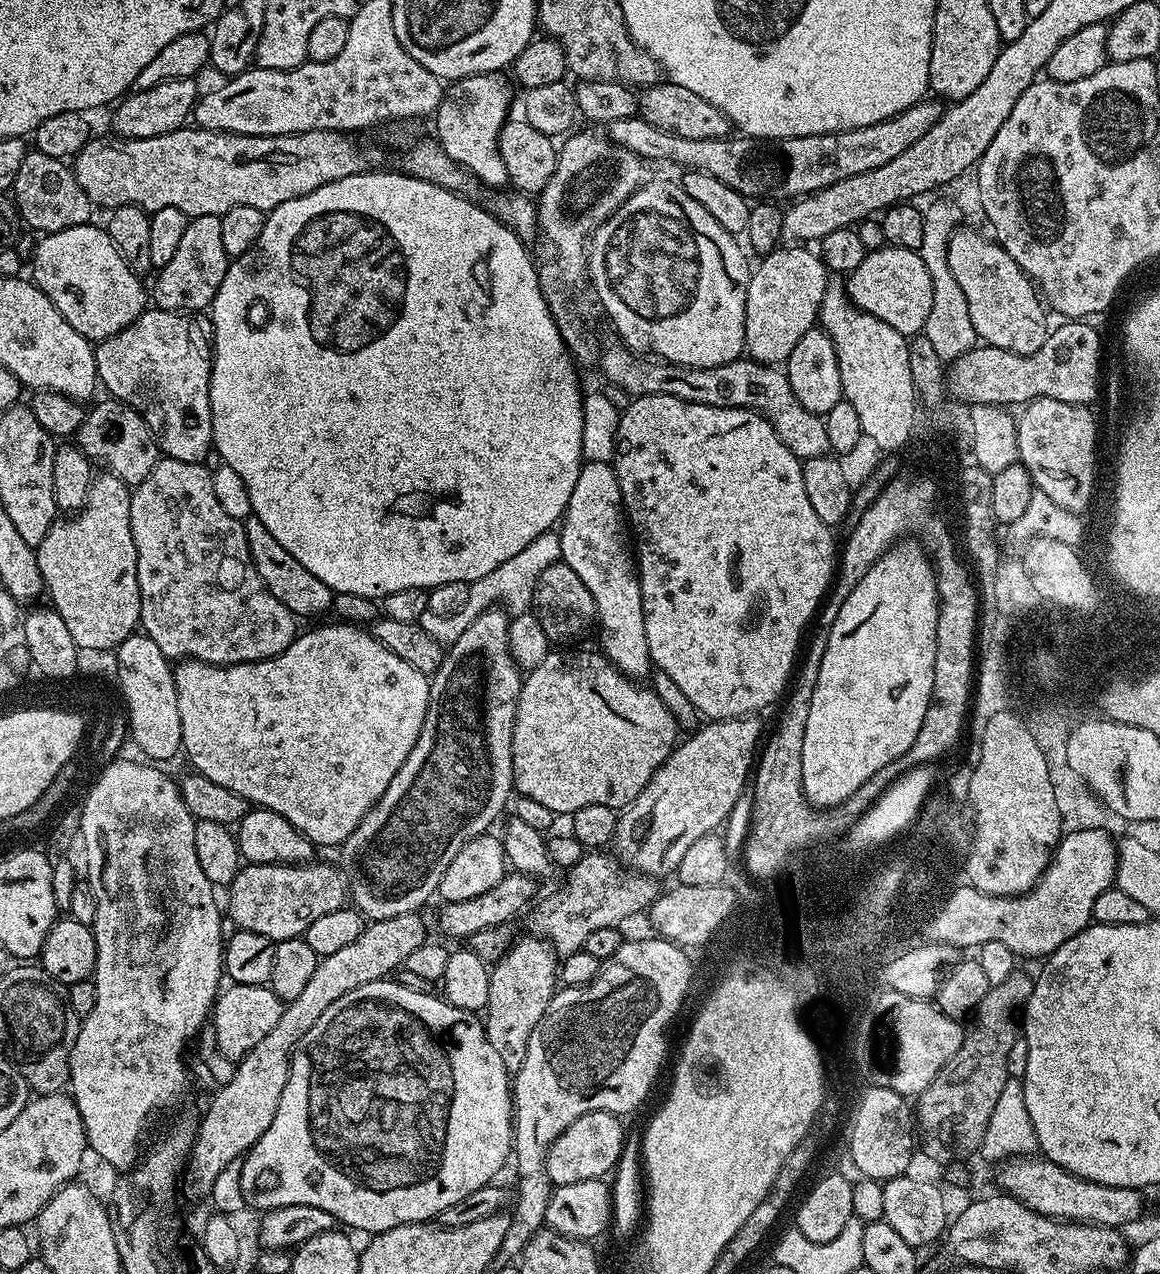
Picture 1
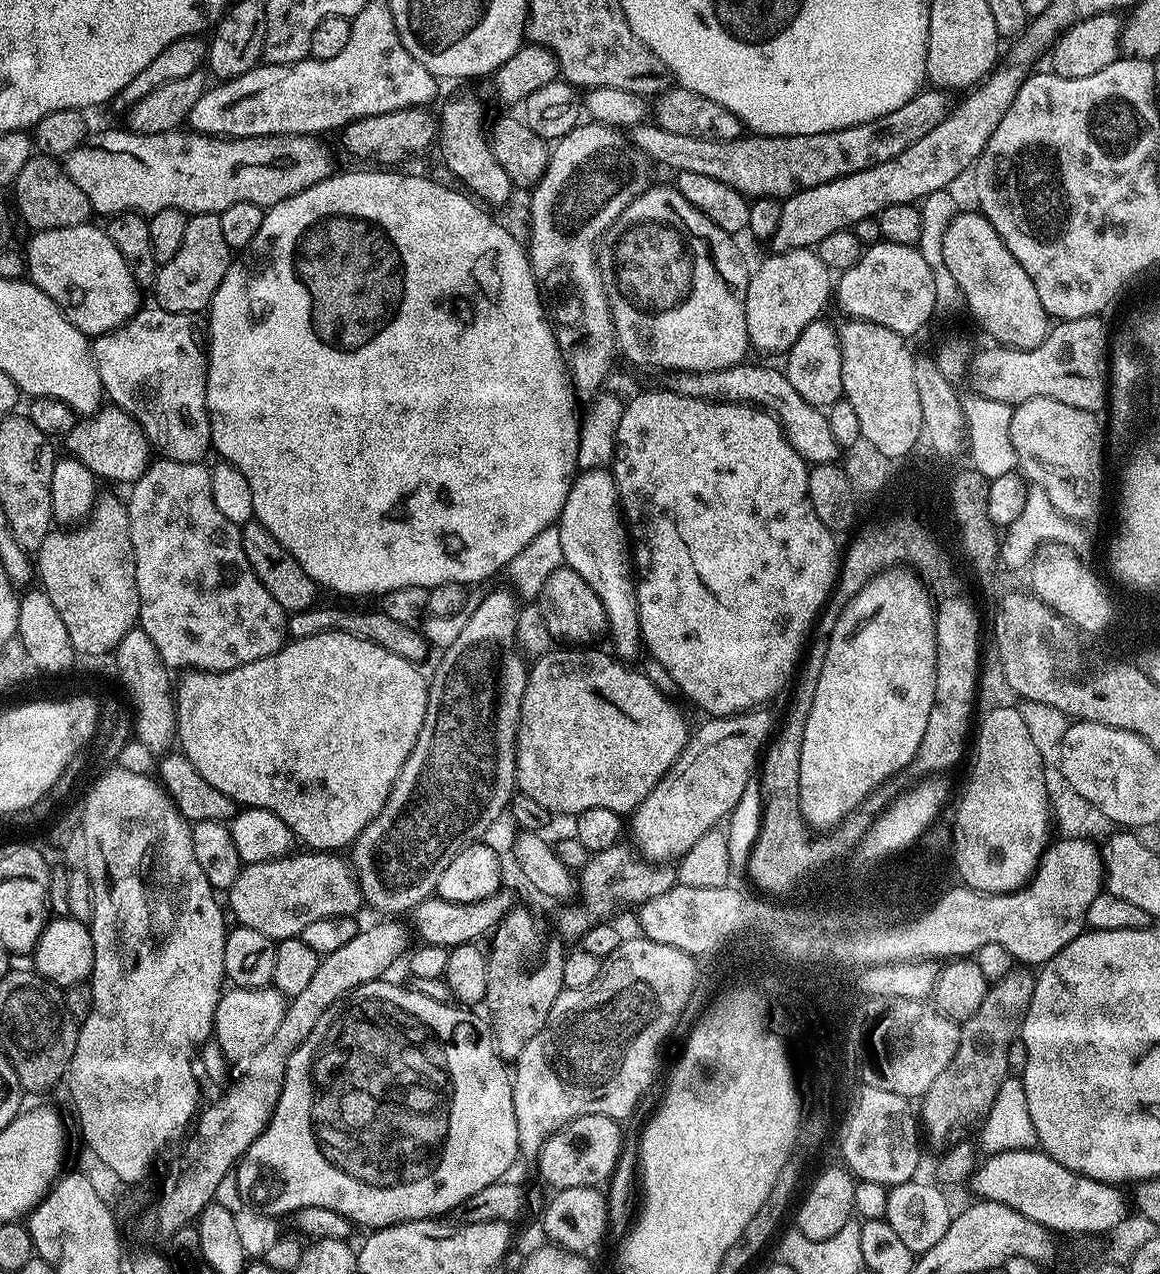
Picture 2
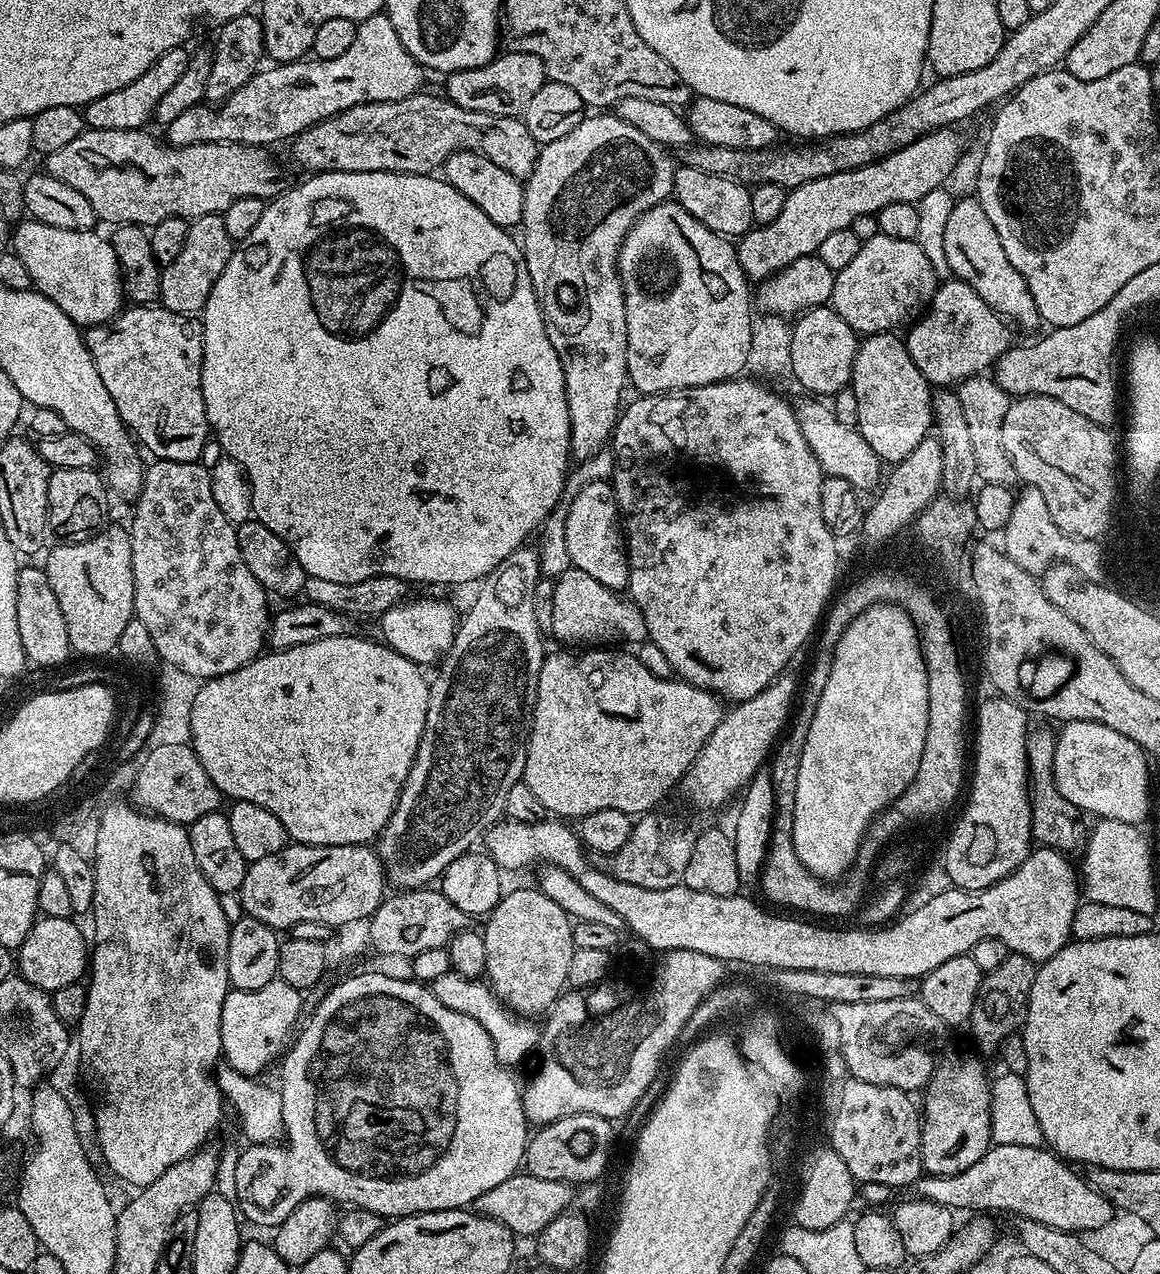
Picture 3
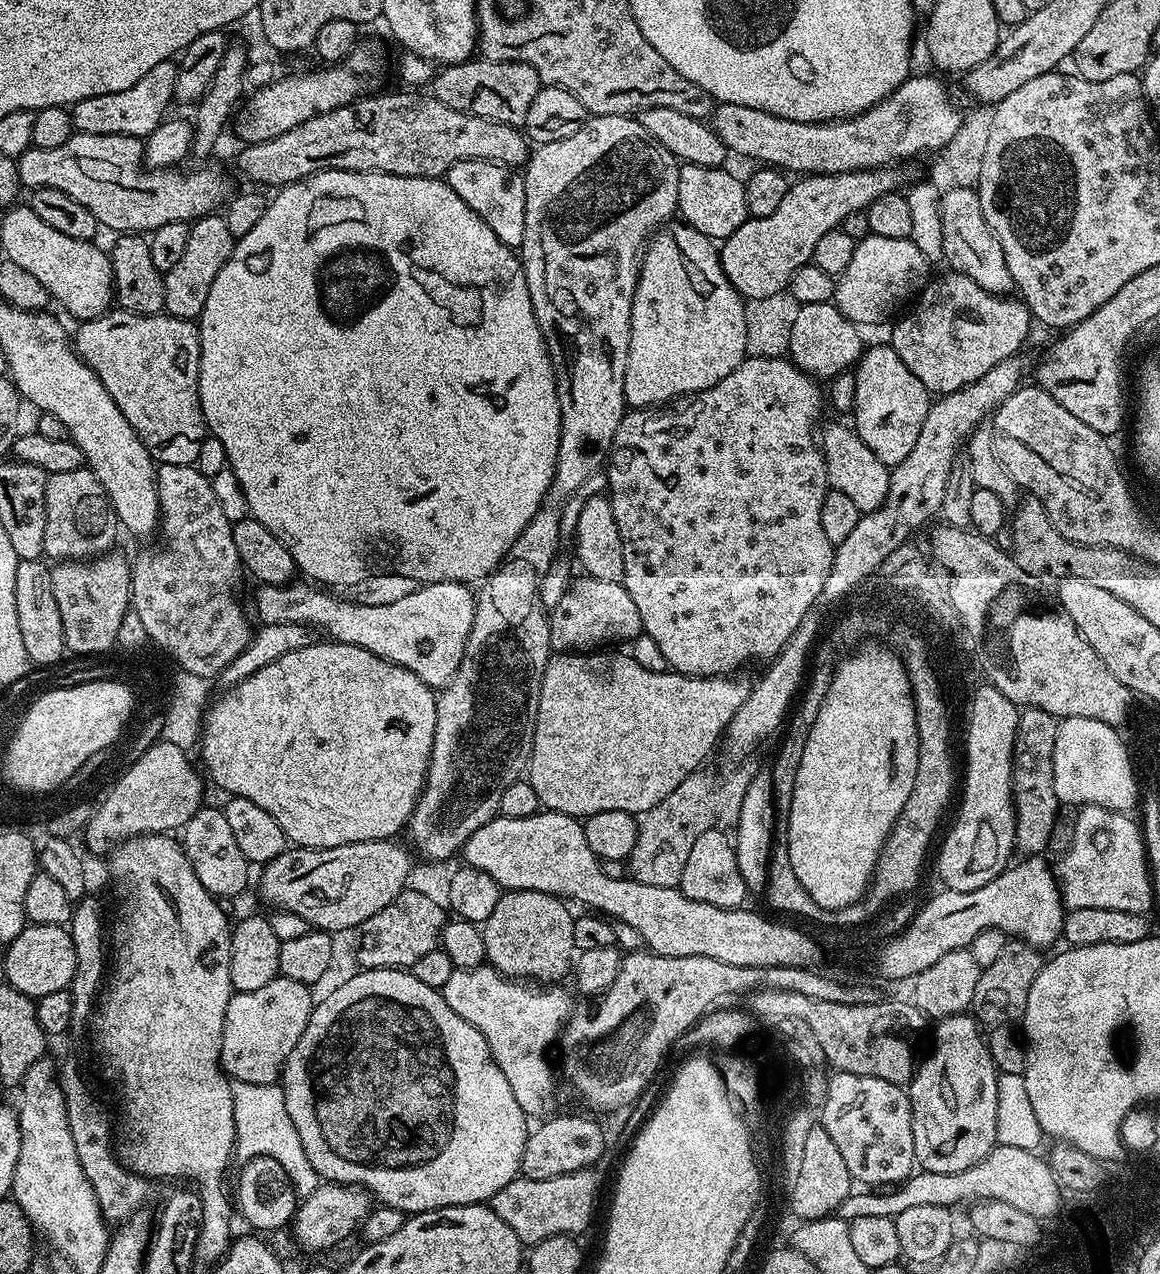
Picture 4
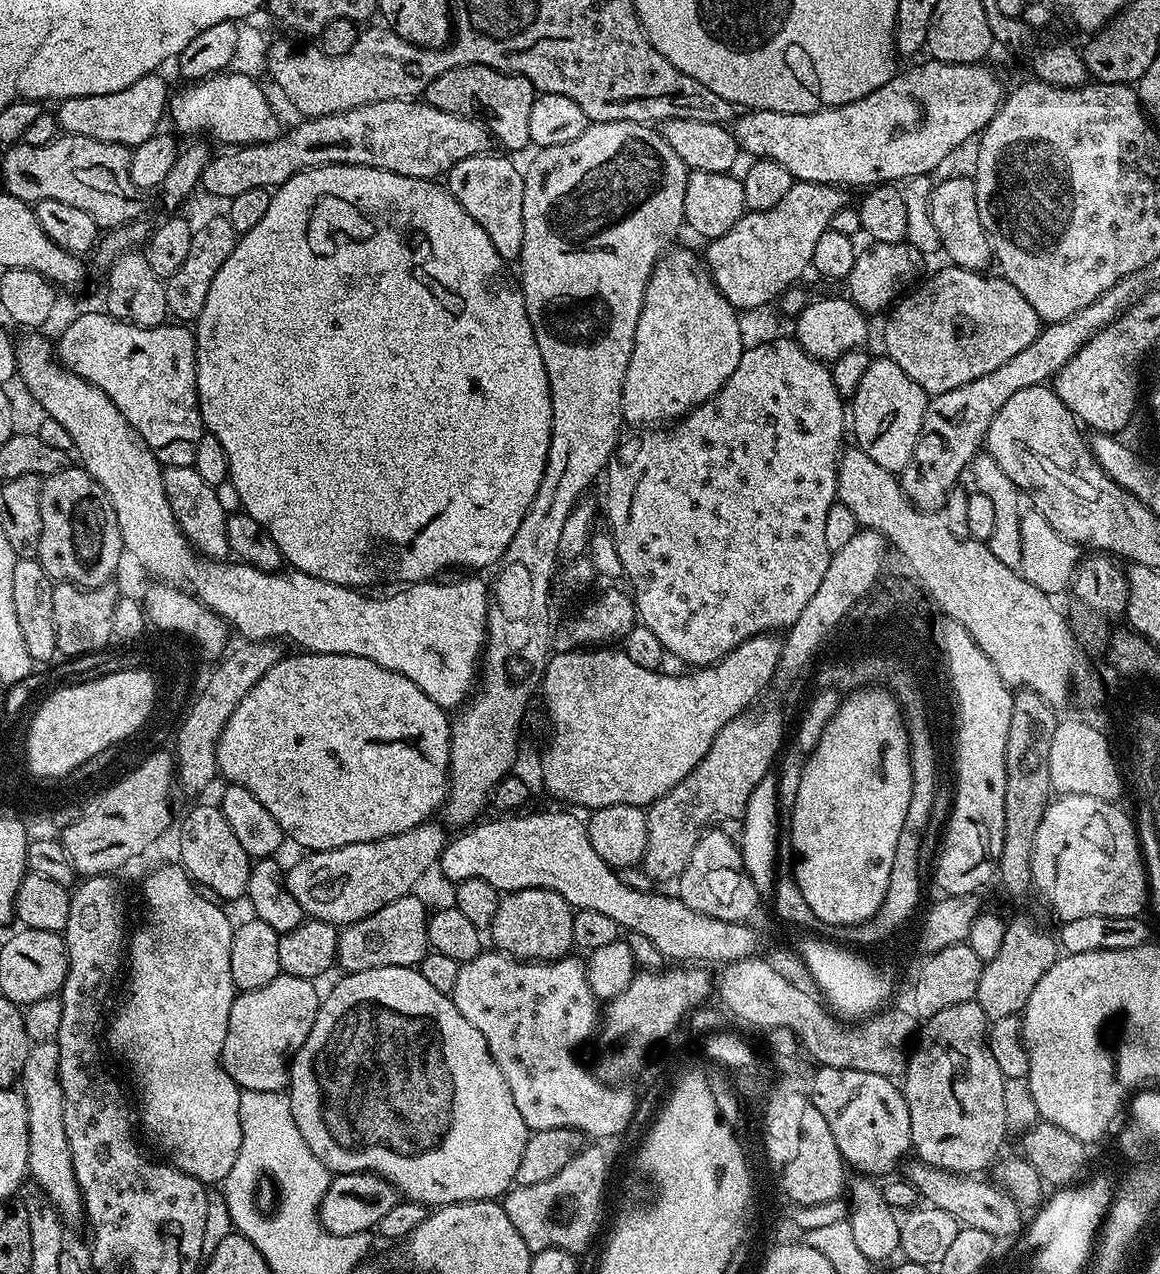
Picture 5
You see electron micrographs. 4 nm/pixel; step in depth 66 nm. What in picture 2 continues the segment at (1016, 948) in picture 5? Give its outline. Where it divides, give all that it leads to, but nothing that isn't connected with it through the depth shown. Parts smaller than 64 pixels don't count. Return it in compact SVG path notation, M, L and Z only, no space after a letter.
M1014 966L1002 978L989 983L986 998L982 998L982 1006L978 1006L974 1018L963 1021L958 1050L950 1066L934 1078L930 1090L919 1101L918 1116L925 1133L950 1132L970 1117L983 1119L990 1106L994 1106L998 1086L1010 1075L1010 1046L1020 1035L1035 985L1036 976L1028 966Z

